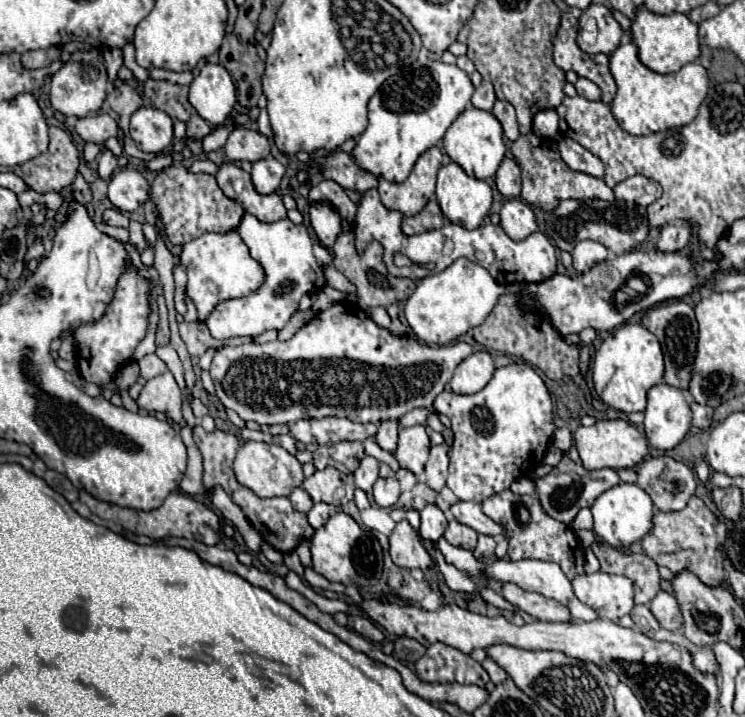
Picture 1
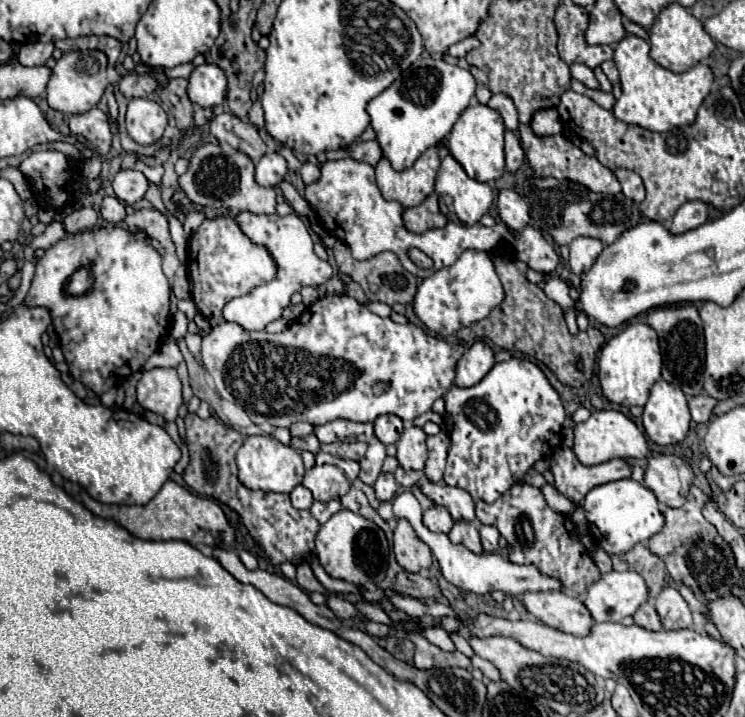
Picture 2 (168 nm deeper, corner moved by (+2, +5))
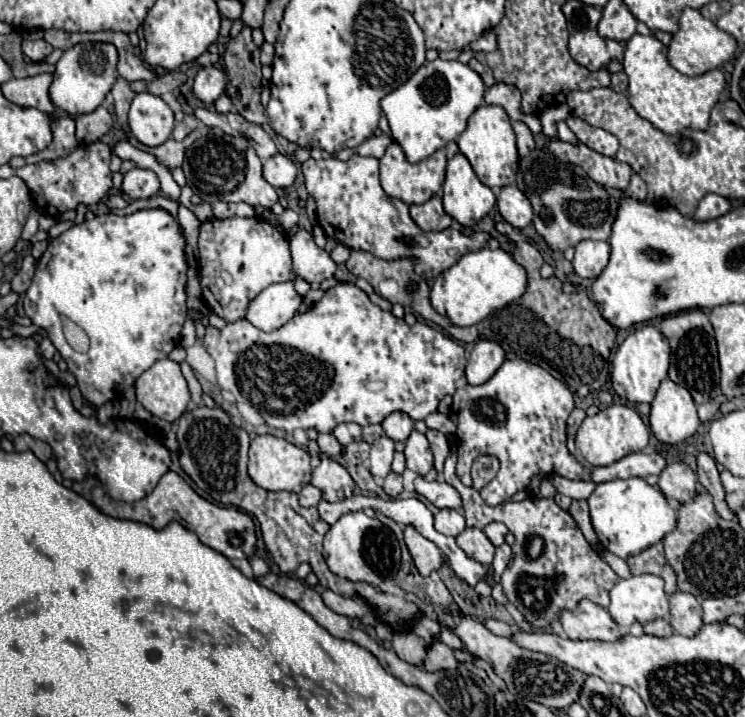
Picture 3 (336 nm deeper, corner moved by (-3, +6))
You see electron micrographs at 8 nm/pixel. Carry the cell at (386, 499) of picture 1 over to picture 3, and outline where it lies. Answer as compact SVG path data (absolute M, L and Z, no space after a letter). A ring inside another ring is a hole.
M388 473L384 479L382 489L390 495L390 497L398 497L402 493L402 475L398 473Z

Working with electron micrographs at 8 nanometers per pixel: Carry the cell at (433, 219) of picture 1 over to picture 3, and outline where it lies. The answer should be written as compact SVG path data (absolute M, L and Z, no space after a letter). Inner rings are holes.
M438 195L422 205L412 205L410 217L422 231L442 231L452 223L452 217L442 207L442 197Z

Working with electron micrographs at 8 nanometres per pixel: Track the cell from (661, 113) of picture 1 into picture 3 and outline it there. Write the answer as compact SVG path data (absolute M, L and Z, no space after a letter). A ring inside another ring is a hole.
M636 33L624 51L624 73L630 79L628 101L632 109L656 129L664 133L678 133L686 127L706 129L710 119L710 109L718 103L724 89L724 75L720 69L706 71L696 77L682 75L666 59L666 47L654 35Z

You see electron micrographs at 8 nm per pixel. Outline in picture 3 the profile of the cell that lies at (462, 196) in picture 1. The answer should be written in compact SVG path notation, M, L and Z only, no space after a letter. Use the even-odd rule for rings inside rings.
M456 153L448 161L444 181L444 209L464 227L474 227L496 205L496 197L470 167L470 161Z

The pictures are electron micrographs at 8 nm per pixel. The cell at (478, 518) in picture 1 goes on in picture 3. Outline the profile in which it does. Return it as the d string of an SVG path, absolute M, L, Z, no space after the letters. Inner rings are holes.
M416 477L414 481L414 489L424 495L432 505L436 505L438 509L462 509L462 499L460 493L446 481L426 481L424 477Z

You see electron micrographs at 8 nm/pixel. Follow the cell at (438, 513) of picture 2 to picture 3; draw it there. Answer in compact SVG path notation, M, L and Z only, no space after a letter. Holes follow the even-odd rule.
M440 509L436 513L436 517L434 517L434 527L444 535L456 537L460 531L466 529L466 521L464 521L464 515L460 511Z

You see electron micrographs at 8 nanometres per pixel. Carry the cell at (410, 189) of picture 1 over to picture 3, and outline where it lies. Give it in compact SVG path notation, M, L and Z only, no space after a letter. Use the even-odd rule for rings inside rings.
M392 143L386 151L386 155L380 159L380 183L382 189L396 199L402 199L406 205L414 203L426 203L432 195L436 195L442 189L444 183L444 173L446 173L446 153L444 149L436 151L428 159L412 165L404 159L404 151L400 149L398 143Z

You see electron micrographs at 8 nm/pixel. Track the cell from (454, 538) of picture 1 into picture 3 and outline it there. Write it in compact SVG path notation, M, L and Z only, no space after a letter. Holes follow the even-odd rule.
M466 527L458 537L456 537L458 545L468 551L468 555L472 555L476 561L490 565L494 559L494 545L488 541L488 537L484 535L482 529L476 527Z

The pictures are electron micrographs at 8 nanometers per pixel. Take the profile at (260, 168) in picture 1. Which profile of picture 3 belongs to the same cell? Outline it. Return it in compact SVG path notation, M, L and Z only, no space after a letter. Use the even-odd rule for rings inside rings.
M276 153L274 157L270 157L264 163L264 179L272 187L278 187L278 189L290 187L296 179L296 173L298 173L298 169L292 163L292 159L286 155L280 155L280 153Z

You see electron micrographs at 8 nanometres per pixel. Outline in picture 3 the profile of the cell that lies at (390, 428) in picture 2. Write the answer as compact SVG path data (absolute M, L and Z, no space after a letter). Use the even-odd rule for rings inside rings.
M390 413L382 421L382 429L392 441L406 441L410 431L414 429L414 421L404 413Z

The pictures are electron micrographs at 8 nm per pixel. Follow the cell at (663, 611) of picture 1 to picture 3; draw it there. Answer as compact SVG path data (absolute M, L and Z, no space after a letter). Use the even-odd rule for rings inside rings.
M676 591L670 597L670 625L676 633L692 637L702 627L702 607L694 595Z

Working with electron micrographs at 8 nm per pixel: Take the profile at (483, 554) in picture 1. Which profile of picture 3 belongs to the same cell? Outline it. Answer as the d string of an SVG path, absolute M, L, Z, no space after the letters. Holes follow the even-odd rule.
M490 523L490 525L484 527L484 533L486 533L486 537L492 541L494 547L500 547L500 545L504 543L504 537L506 537L508 529L506 529L504 523Z

